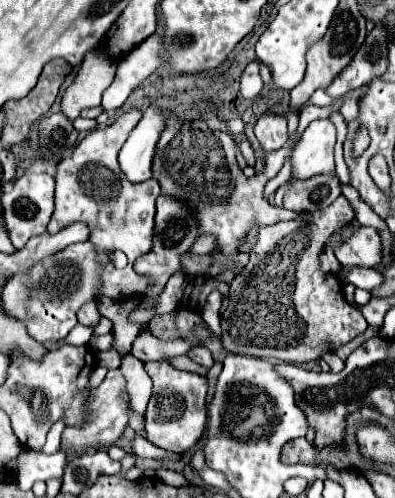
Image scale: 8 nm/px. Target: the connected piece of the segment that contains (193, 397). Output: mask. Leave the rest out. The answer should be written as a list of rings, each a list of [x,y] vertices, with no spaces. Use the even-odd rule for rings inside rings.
[[[167,361],[145,363],[145,371],[153,379],[153,395],[145,411],[147,439],[167,451],[187,453],[203,435],[205,429],[205,395],[207,379],[197,373],[177,371]]]

